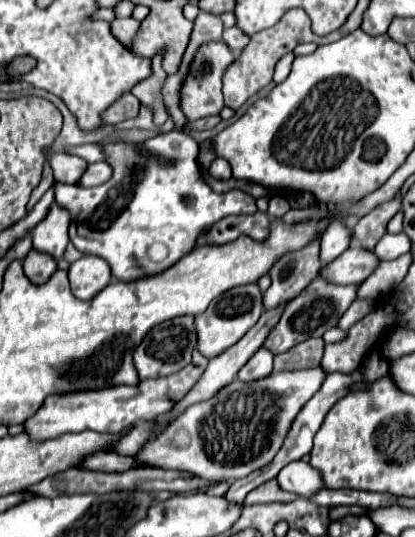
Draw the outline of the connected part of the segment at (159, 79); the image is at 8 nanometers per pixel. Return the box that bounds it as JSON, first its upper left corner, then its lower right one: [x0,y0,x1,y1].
[132,53,166,125]

